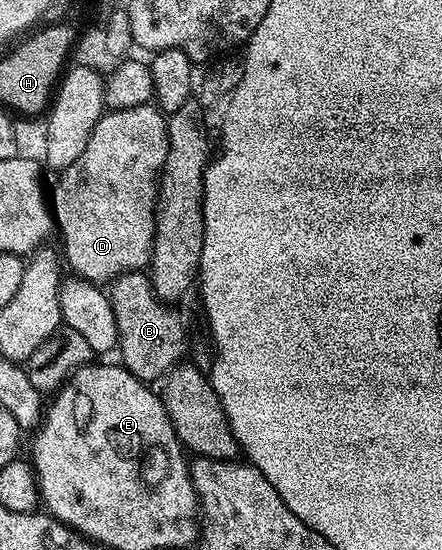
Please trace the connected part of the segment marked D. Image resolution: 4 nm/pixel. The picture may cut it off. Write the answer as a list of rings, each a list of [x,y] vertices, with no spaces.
[[[156,104],[102,112],[87,147],[71,167],[60,170],[57,186],[51,189],[51,212],[56,232],[65,244],[63,257],[76,276],[94,283],[112,283],[124,273],[144,270],[153,254],[157,182],[169,150],[169,122]]]

